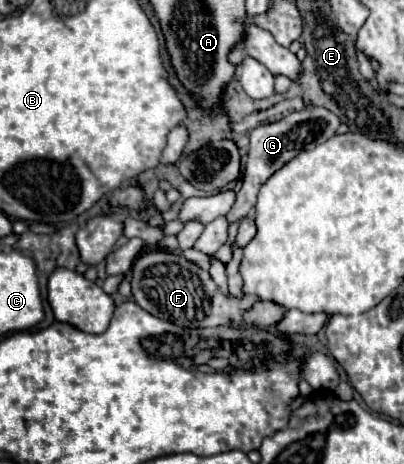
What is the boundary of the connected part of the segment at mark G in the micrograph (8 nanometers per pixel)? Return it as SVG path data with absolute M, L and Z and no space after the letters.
M308 107L302 111L294 111L290 115L286 115L284 119L276 121L276 123L268 123L268 125L258 125L252 133L250 133L250 151L248 151L248 163L246 163L246 171L244 171L244 183L242 189L238 191L238 199L234 203L234 207L230 209L230 213L226 215L228 221L236 221L246 217L258 197L258 191L262 187L262 183L266 183L266 179L270 179L270 175L274 175L280 167L284 167L290 159L294 159L300 151L304 149L314 149L316 145L328 141L330 137L336 135L340 127L340 119L338 115L334 115L332 111L326 111L324 107Z

